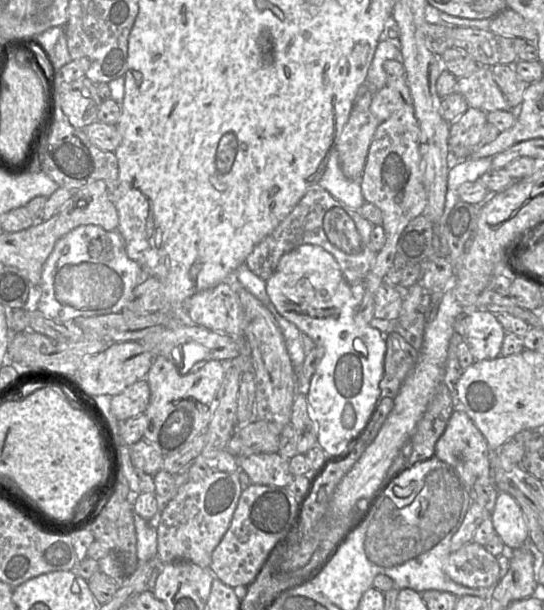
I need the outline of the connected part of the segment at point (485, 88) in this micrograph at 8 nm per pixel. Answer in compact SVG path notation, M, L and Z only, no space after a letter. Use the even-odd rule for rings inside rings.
M479 66L471 75L457 79L456 90L470 108L484 112L511 110L502 91L496 84L491 67Z

